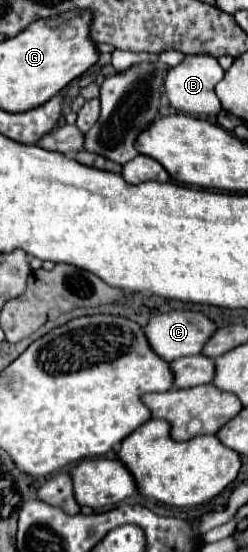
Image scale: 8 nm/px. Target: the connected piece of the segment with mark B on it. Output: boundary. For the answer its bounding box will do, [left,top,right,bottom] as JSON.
[165,54,223,116]

